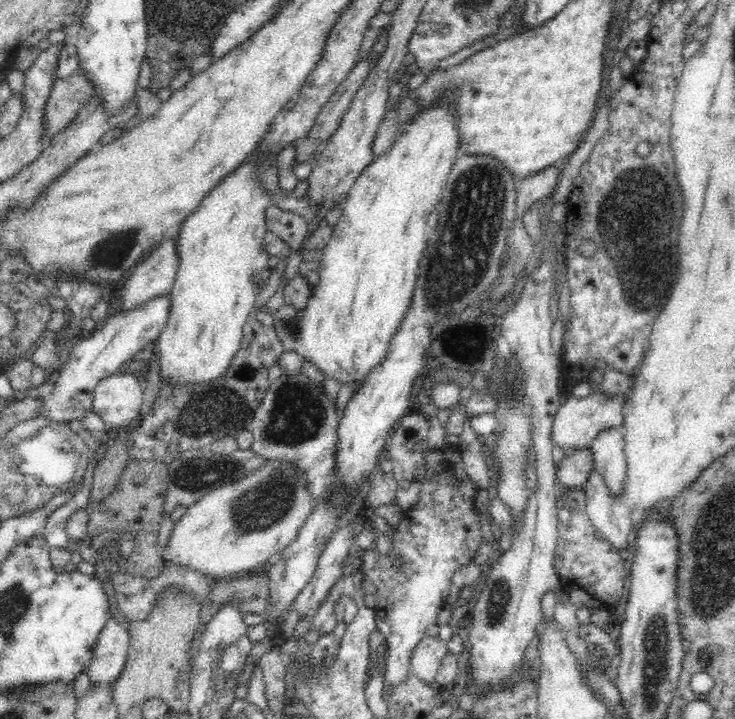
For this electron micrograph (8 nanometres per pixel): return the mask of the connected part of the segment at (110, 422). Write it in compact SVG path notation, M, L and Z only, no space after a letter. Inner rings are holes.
M118 372L103 378L93 392L93 411L104 419L106 429L122 430L138 418L143 403L142 383L132 373Z

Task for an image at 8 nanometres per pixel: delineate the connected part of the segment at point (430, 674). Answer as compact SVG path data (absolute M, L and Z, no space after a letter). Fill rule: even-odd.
M426 636L412 652L410 672L425 683L433 684L444 655L447 643L440 638Z

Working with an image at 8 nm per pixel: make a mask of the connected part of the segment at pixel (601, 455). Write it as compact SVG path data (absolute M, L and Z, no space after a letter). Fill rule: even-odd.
M612 427L600 431L588 447L593 454L594 468L605 478L611 496L624 499L627 464L623 438L623 431Z

